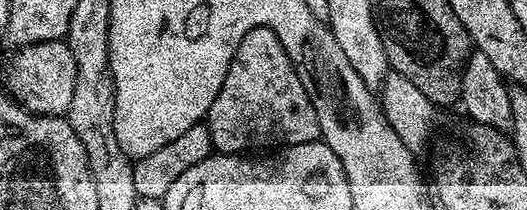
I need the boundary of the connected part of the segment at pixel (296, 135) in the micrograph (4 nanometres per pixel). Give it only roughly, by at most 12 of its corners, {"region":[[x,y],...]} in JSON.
{"region":[[271,29],[241,39],[205,124],[243,155],[321,137]]}

